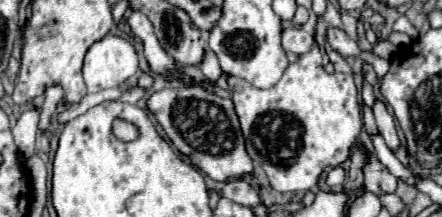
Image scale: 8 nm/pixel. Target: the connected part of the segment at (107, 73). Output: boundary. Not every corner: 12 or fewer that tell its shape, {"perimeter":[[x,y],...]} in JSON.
{"perimeter":[[108,34],[84,58],[88,92],[122,86],[138,70],[130,40]]}

